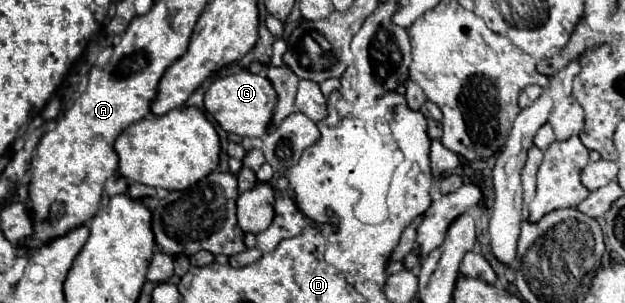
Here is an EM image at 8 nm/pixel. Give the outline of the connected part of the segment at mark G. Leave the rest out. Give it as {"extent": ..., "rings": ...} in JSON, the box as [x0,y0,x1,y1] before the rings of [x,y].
{"extent":[205,71,277,137],"rings":[[[239,71],[235,75],[221,77],[213,81],[205,93],[205,109],[211,113],[211,117],[227,133],[237,133],[241,137],[265,137],[267,135],[267,123],[271,119],[275,101],[277,101],[275,89],[263,71],[261,73]]]}

